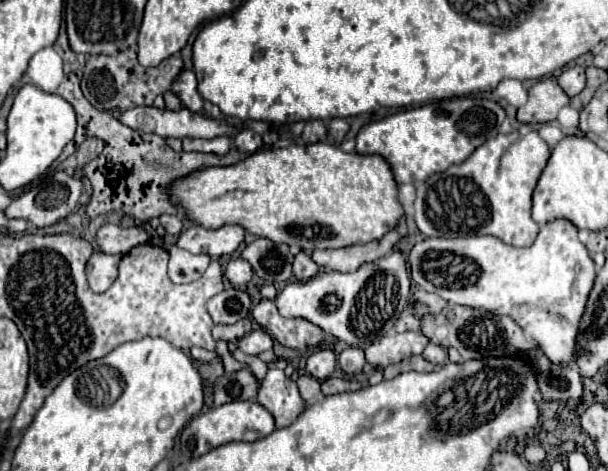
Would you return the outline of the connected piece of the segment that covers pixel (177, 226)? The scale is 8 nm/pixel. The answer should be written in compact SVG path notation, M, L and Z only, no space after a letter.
M165 214L165 216L161 216L161 224L167 230L167 234L171 234L171 236L177 236L183 228L183 222L181 222L179 216L167 216Z

